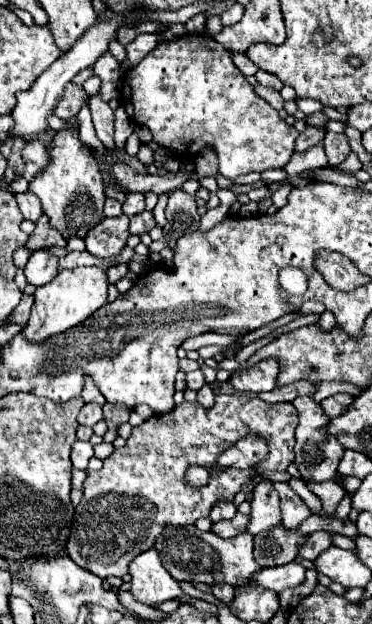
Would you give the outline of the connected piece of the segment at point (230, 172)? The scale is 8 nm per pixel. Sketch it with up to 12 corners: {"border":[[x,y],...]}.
{"border":[[209,35],[159,43],[121,105],[227,179],[283,167],[299,135]]}

